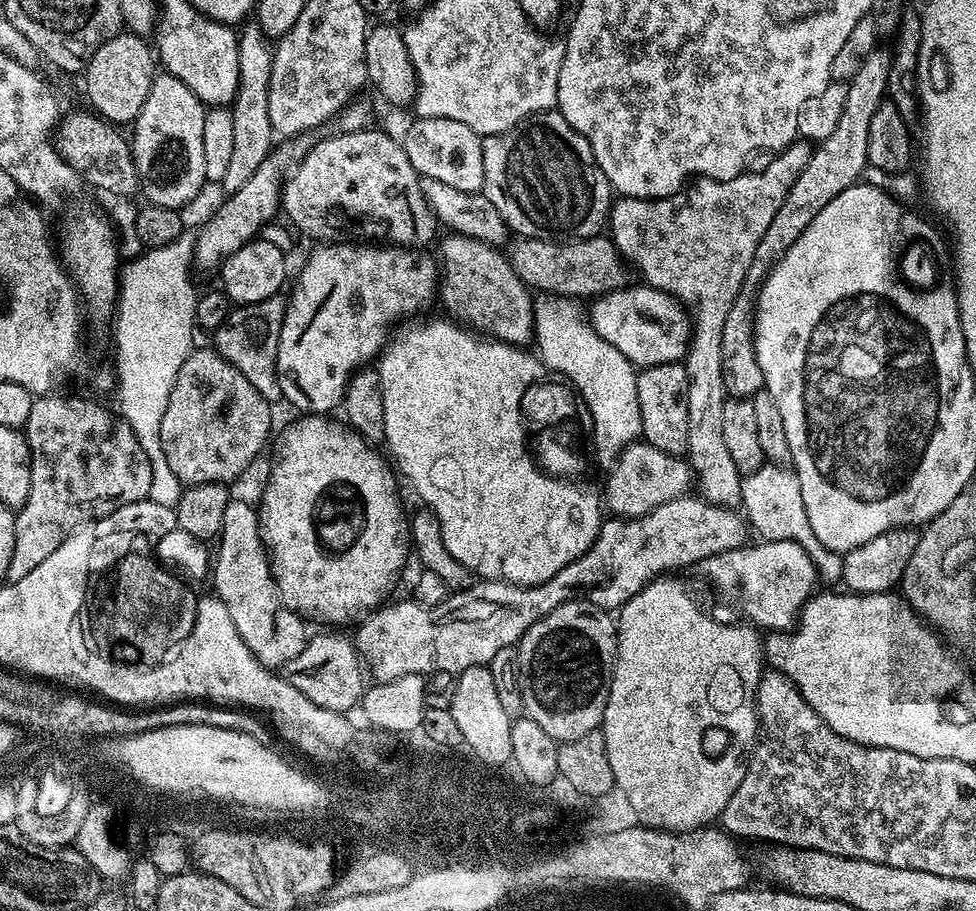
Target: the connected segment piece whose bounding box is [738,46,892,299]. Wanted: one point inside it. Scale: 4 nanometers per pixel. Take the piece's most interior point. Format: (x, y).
(837, 162)

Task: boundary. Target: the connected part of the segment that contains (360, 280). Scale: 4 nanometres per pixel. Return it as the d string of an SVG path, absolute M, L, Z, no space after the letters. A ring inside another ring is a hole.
M324 242L316 246L303 261L306 270L295 273L296 285L286 296L282 330L278 334L276 380L280 384L279 395L285 396L294 407L300 408L296 410L304 414L328 414L333 411L331 408L339 409L353 372L375 361L388 343L393 329L409 318L419 317L419 312L430 307L432 299L435 301L438 296L438 264L433 257L431 260L420 253L423 251L408 246L356 243L360 244ZM332 252L338 252L338 270L314 270L316 266L328 268L328 264L336 264L332 262L336 260L336 254Z

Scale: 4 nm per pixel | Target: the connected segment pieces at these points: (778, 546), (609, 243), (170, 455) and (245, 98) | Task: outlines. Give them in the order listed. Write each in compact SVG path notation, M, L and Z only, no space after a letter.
M765 540L757 543L714 554L700 561L698 571L718 591L728 596L736 596L740 592L740 608L757 629L774 632L791 629L804 604L817 591L816 564L808 556L804 545L796 541Z
M597 234L585 240L548 242L545 243L548 244L545 248L540 245L543 243L533 242L528 238L516 238L513 241L512 252L510 251L512 268L518 274L518 278L522 278L522 282L528 285L529 289L541 288L539 290L541 293L563 295L569 298L581 298L580 296L595 298L604 295L605 292L616 292L619 288L629 287L630 265L617 250L615 242L607 235Z
M197 347L182 362L159 427L166 462L185 486L224 484L242 475L252 459L263 448L265 451L273 431L270 401L246 382L242 370L230 366L219 352L208 348Z
M243 32L239 33L240 41L238 42L238 90L236 97L233 98L230 105L232 117L234 118L234 147L232 147L230 163L226 169L224 177L218 181L220 188L225 188L225 193L231 194L242 190L242 186L246 186L246 182L250 182L250 178L254 178L254 170L258 170L258 166L262 162L266 162L266 158L274 150L274 133L270 126L270 70L272 69L272 53L273 45L270 43L269 37L263 32Z

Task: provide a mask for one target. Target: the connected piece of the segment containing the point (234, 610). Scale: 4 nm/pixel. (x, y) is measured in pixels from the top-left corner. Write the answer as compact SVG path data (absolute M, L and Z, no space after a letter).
M229 499L226 514L222 514L222 530L214 548L214 563L210 568L210 581L214 594L230 610L234 630L246 642L248 649L273 670L283 669L302 654L306 643L305 621L282 602L276 579L268 562L268 553L260 537L260 513L244 500Z

